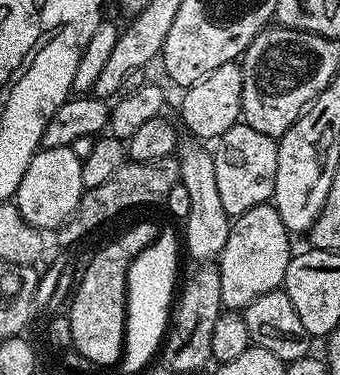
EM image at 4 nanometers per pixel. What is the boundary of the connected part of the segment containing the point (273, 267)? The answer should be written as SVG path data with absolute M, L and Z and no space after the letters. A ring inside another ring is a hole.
M271 202L254 206L231 221L226 246L222 246L218 257L220 289L222 290L222 302L225 309L243 310L246 306L250 306L250 302L254 302L254 298L258 298L267 292L277 291L283 285L286 266L292 261L294 255L292 240L293 237L286 230L275 204Z

